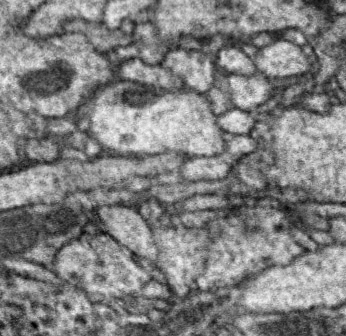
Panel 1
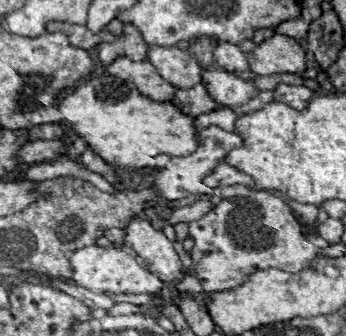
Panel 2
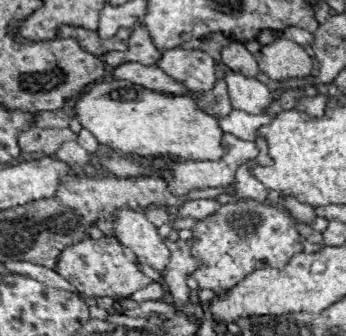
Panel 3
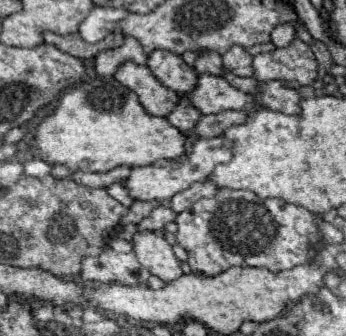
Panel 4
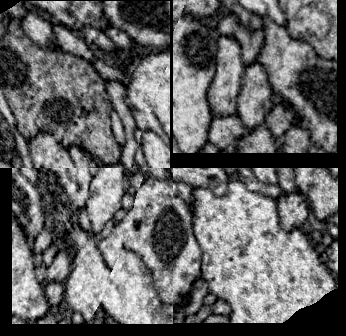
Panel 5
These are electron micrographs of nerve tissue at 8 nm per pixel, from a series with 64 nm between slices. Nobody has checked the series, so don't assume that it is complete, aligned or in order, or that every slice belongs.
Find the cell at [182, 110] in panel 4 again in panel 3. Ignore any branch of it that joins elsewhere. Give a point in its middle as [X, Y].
[217, 102]

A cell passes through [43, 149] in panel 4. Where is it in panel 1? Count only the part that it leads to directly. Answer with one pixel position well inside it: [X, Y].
[129, 118]

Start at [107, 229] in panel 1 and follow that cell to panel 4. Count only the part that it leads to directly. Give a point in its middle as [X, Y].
[152, 250]

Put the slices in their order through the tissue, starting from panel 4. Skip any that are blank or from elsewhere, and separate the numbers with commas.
4, 5, 2, 3, 1

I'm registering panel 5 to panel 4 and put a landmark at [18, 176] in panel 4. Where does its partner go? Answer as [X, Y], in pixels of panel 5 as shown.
[75, 51]

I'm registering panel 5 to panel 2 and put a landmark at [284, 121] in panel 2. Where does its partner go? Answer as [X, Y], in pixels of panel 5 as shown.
[267, 223]

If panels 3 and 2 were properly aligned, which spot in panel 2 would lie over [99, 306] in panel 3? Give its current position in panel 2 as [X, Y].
[108, 307]

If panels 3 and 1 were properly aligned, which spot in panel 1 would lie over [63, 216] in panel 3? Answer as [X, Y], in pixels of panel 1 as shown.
[59, 217]

